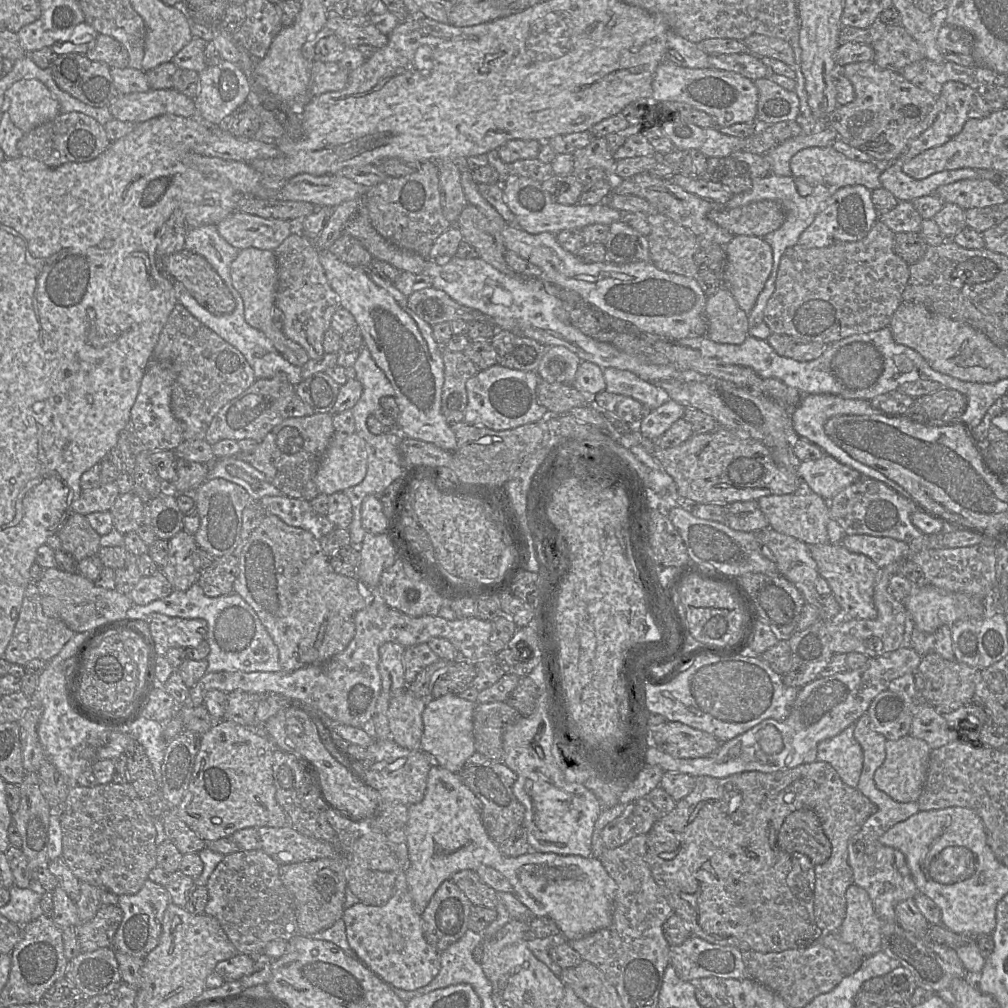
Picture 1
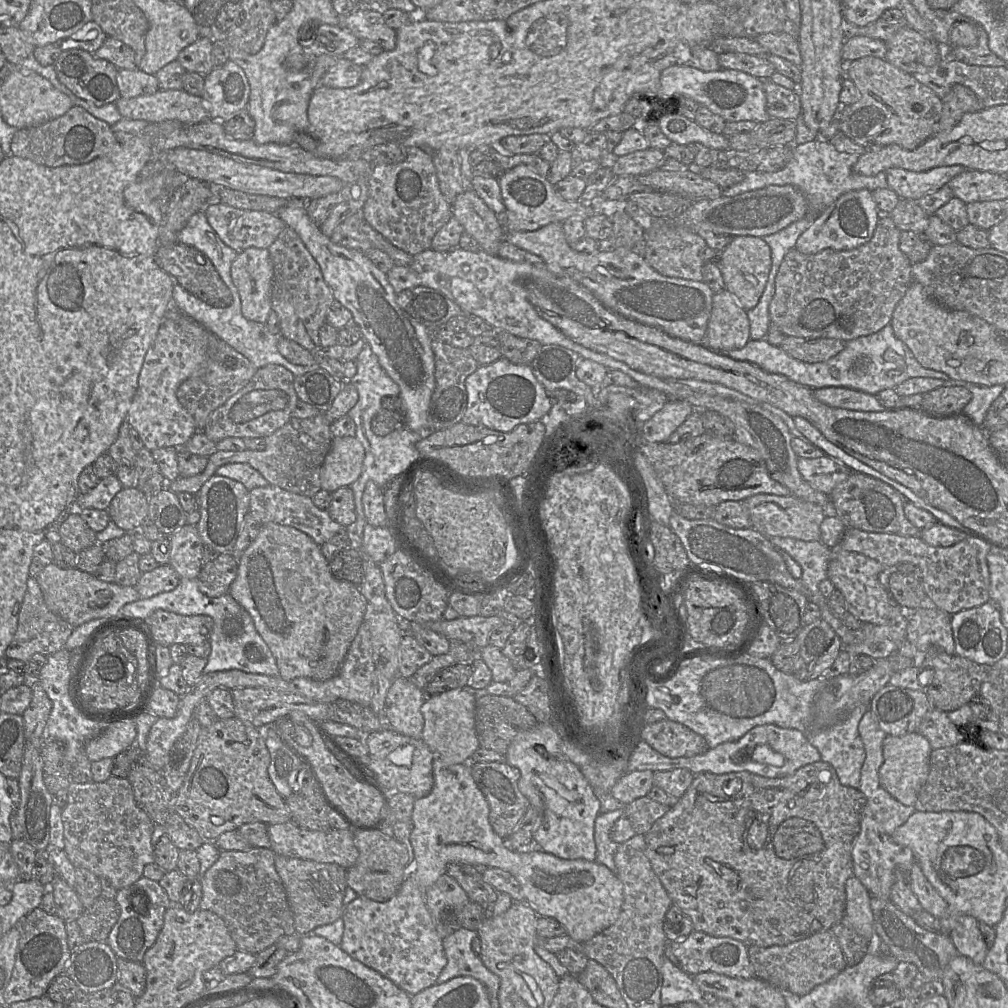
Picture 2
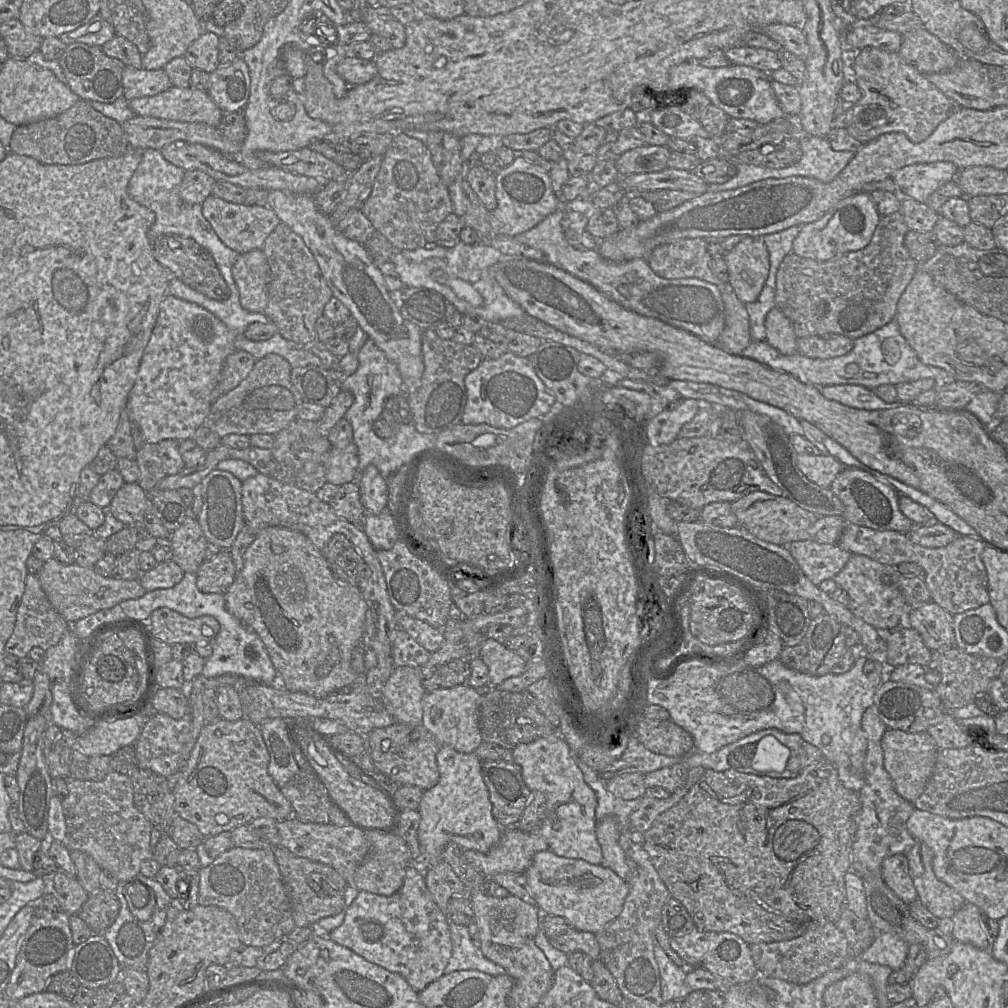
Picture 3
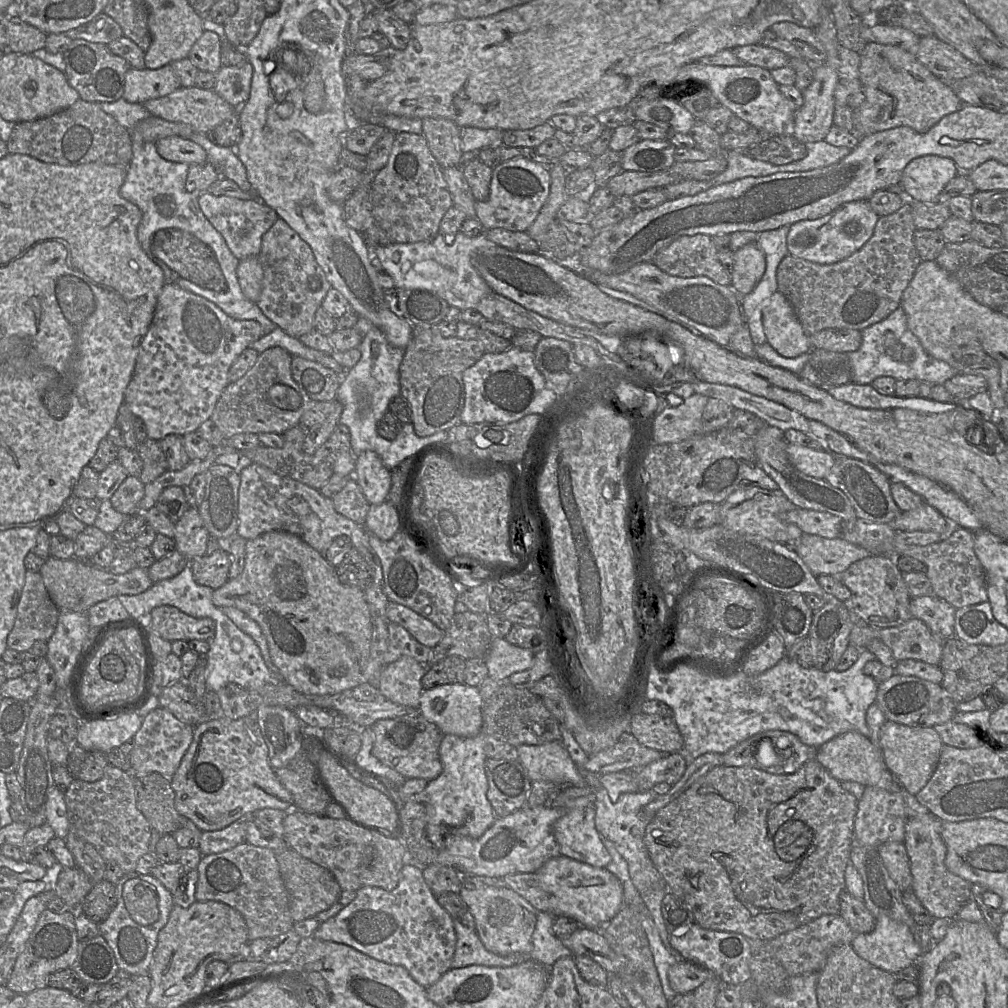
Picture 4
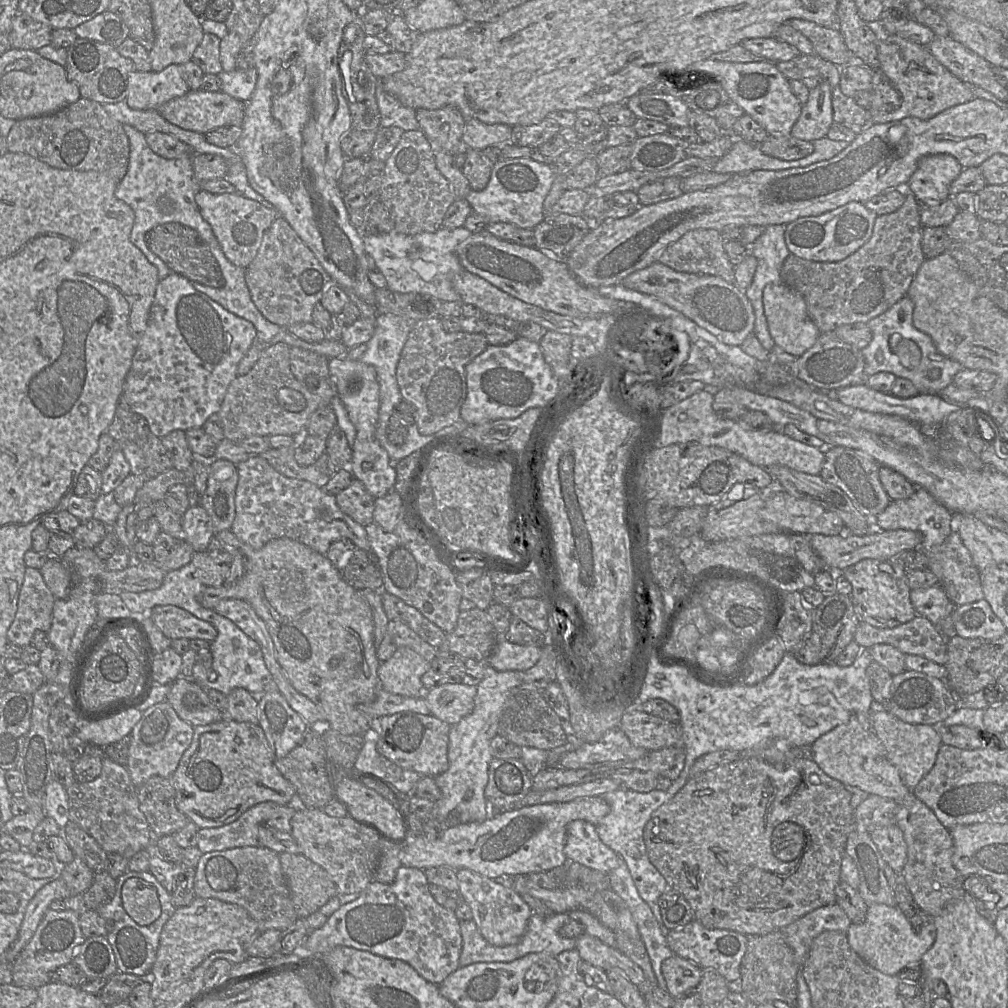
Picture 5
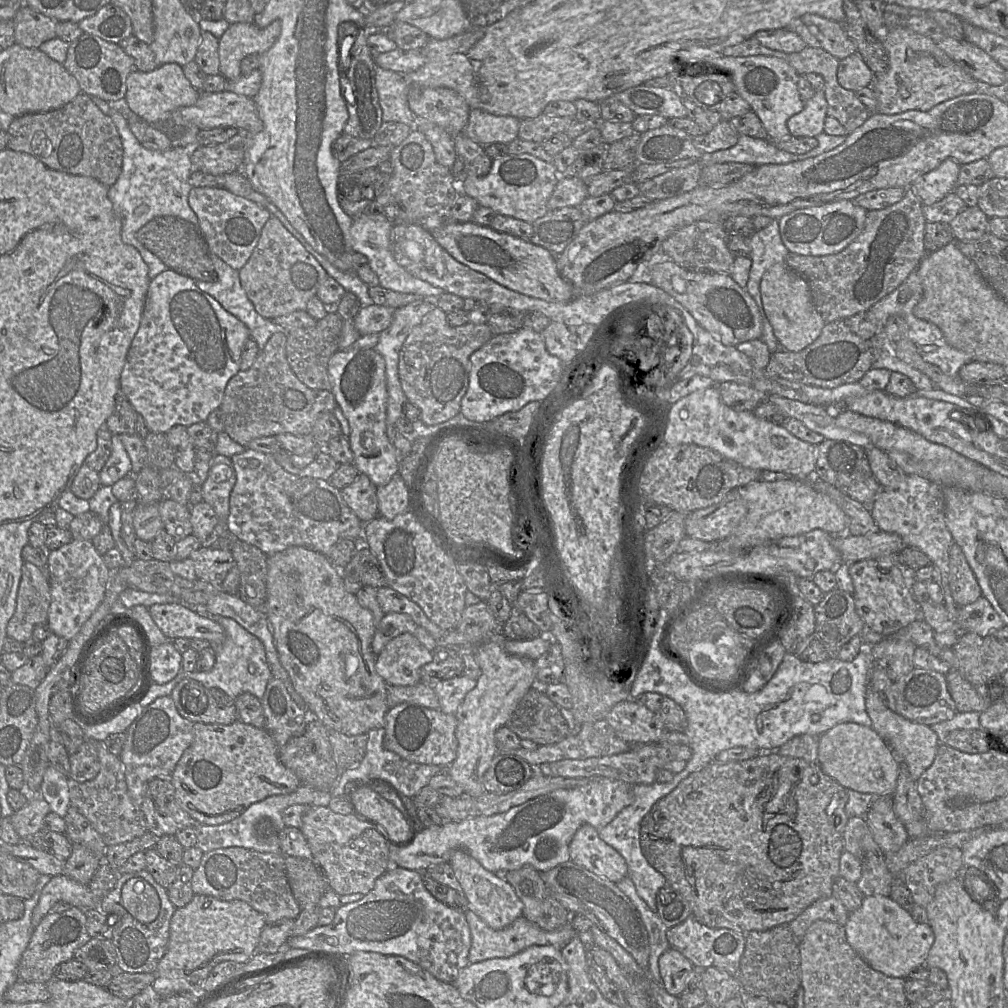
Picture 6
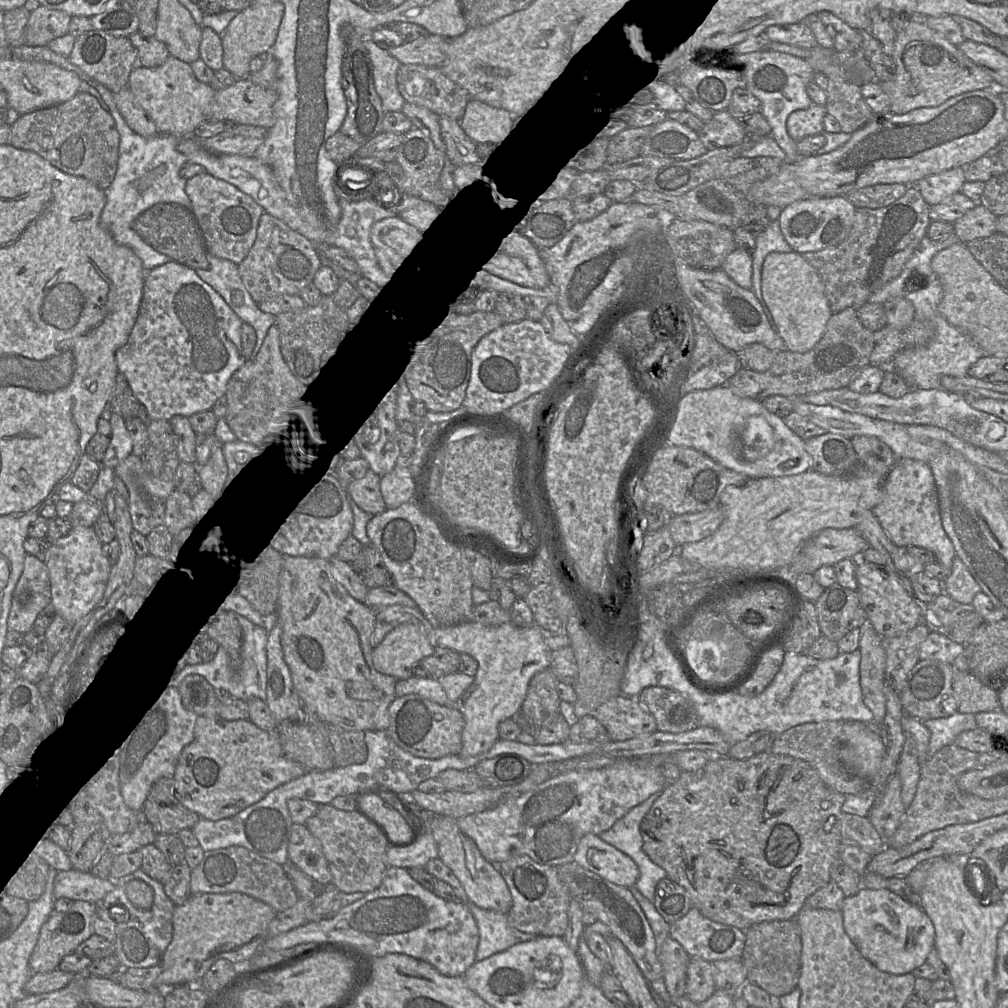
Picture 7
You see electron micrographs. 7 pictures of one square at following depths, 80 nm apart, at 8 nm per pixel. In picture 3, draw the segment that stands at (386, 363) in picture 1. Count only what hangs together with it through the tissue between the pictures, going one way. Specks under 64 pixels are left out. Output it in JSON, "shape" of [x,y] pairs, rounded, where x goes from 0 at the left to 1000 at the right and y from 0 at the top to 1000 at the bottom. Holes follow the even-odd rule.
{"shape":[[[272,188],[267,190],[264,204],[301,237],[314,259],[330,294],[346,307],[360,328],[371,337],[383,354],[393,361],[404,395],[405,391],[417,383],[421,369],[418,349],[420,327],[396,310],[387,295],[381,274],[375,265],[376,261],[368,257],[361,243],[343,236],[335,229],[327,214],[314,206],[311,193]]]}

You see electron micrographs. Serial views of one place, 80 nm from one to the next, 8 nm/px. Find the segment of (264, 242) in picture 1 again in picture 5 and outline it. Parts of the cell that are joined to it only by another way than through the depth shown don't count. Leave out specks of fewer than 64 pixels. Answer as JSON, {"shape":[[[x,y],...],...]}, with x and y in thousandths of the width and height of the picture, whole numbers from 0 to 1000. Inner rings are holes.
{"shape":[[[197,188],[193,193],[193,200],[200,215],[208,222],[223,254],[239,266],[244,266],[251,259],[263,229],[277,214],[274,207],[265,206],[234,190],[211,192]]]}

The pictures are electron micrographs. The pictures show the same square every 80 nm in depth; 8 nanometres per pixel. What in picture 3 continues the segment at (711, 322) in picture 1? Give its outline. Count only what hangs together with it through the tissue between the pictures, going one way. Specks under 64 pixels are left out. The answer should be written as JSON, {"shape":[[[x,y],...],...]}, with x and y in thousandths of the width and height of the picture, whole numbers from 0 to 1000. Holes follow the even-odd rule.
{"shape":[[[722,281],[715,282],[719,323],[710,341],[718,348],[734,352],[745,340],[744,317],[739,302]]]}

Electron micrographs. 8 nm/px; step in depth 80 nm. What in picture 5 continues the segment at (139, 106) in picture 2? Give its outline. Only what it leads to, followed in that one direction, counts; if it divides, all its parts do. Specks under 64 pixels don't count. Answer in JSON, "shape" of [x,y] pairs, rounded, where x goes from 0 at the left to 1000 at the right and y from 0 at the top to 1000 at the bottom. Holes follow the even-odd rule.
{"shape":[[[188,89],[182,95],[161,103],[156,110],[169,122],[182,128],[203,133],[220,125],[239,124],[243,115],[243,101],[220,91]]]}

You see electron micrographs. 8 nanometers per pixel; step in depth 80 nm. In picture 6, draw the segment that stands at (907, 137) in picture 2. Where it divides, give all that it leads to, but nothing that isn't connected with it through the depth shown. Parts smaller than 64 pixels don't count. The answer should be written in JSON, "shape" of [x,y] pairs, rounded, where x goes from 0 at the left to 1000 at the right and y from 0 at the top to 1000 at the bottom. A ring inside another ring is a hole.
{"shape":[[[900,27],[880,29],[874,35],[882,57],[882,68],[869,74],[865,87],[870,97],[867,112],[888,114],[902,109],[921,110],[939,99],[968,92],[973,81],[940,57],[923,38]]]}

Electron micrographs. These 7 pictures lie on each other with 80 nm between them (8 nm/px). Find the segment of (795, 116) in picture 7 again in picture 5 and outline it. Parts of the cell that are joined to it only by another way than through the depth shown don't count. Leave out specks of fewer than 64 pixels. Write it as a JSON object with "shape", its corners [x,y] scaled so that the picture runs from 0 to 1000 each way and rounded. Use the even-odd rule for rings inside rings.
{"shape":[[[816,79],[804,89],[803,97],[787,124],[785,135],[806,141],[819,136],[826,121],[824,87],[822,82]]]}

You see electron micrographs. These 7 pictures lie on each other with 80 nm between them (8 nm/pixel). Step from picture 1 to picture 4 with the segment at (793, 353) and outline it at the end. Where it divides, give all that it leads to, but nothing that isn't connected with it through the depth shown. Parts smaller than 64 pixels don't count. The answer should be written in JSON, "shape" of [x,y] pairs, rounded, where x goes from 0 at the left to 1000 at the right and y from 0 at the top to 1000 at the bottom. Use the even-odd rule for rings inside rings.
{"shape":[[[822,325],[804,332],[805,347],[844,350],[852,346],[854,339],[854,328],[848,326]]]}

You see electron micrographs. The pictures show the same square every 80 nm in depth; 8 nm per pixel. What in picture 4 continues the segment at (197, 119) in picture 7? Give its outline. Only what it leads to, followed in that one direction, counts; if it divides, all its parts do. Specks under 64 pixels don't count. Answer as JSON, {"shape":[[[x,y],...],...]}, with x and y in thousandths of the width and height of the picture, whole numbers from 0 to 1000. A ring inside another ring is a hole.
{"shape":[[[170,64],[149,69],[128,67],[124,73],[122,98],[127,102],[142,103],[165,95],[180,86]]]}

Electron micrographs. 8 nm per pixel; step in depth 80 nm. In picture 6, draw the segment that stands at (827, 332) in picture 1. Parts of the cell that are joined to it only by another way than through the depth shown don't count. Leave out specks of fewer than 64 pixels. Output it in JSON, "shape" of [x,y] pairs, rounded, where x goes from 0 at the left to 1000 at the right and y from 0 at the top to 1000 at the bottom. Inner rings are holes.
{"shape":[[[902,185],[894,199],[874,208],[860,209],[856,229],[835,249],[818,254],[783,251],[779,261],[785,269],[801,278],[807,303],[819,320],[837,317],[861,309],[869,300],[893,284],[904,270],[910,268],[920,252],[917,244],[919,221],[916,201]]]}

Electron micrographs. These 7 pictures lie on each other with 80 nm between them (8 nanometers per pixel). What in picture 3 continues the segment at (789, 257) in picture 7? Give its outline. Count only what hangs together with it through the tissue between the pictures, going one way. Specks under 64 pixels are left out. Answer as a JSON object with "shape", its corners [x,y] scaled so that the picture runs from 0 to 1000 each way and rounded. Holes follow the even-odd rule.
{"shape":[[[768,304],[759,316],[760,337],[763,342],[775,351],[786,352],[791,350],[790,337],[785,318]]]}

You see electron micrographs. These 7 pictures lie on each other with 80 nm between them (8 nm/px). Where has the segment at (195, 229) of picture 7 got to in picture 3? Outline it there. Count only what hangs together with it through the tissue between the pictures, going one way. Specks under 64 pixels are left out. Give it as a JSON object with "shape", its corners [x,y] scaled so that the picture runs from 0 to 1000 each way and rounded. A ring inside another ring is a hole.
{"shape":[[[162,232],[151,240],[151,247],[155,259],[189,287],[214,299],[227,295],[227,286],[209,251],[192,237],[177,232]]]}

